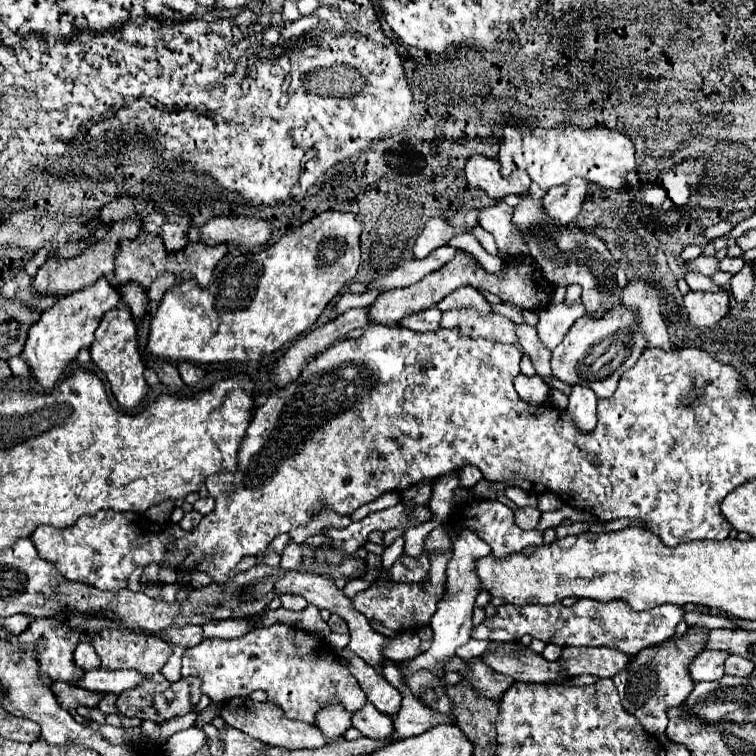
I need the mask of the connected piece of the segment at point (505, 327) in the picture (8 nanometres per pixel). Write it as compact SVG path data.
M454 308L442 312L440 320L442 328L460 328L462 336L472 336L472 338L486 338L492 342L502 342L502 344L518 344L518 338L514 334L514 322L496 314L480 314L474 308Z

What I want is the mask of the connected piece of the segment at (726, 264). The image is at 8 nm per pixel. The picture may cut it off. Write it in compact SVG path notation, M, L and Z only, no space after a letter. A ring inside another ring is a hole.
M726 256L726 258L720 262L720 270L722 270L722 272L730 272L730 274L740 272L742 266L744 266L744 258L742 258L742 256L738 256L738 258Z

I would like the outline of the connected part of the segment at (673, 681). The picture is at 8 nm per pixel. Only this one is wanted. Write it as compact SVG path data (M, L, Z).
M690 626L688 632L680 638L670 638L666 644L640 650L630 660L630 664L612 678L618 688L624 710L634 714L644 726L644 730L652 736L664 734L668 726L666 710L672 706L680 706L692 692L694 680L690 678L690 664L704 650L706 642L708 630L704 626Z

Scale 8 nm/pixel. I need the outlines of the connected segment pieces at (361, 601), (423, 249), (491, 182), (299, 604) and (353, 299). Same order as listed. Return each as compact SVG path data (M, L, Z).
M452 548L448 552L438 552L430 556L430 570L428 570L428 580L418 582L418 584L404 584L404 582L394 582L386 574L382 574L368 590L358 592L352 598L352 604L358 612L362 612L370 622L378 622L380 626L394 630L394 632L416 632L422 626L428 626L432 614L436 612L436 602L444 594L444 584L446 584L446 564L452 558Z
M430 218L422 230L422 234L416 238L414 242L414 258L424 258L428 256L432 250L444 246L450 238L454 236L454 230L452 226L442 220L442 218Z
M470 156L464 168L466 180L472 188L482 188L490 198L502 198L510 194L510 184L500 176L500 164L496 158Z
M284 594L280 596L282 600L282 608L288 608L288 610L300 610L300 608L306 608L306 600L302 596L296 596L296 594Z
M344 292L340 296L340 300L334 304L332 308L332 318L350 310L350 308L358 308L358 306L370 306L372 302L376 300L376 292L364 292L364 294L350 294L350 292Z

